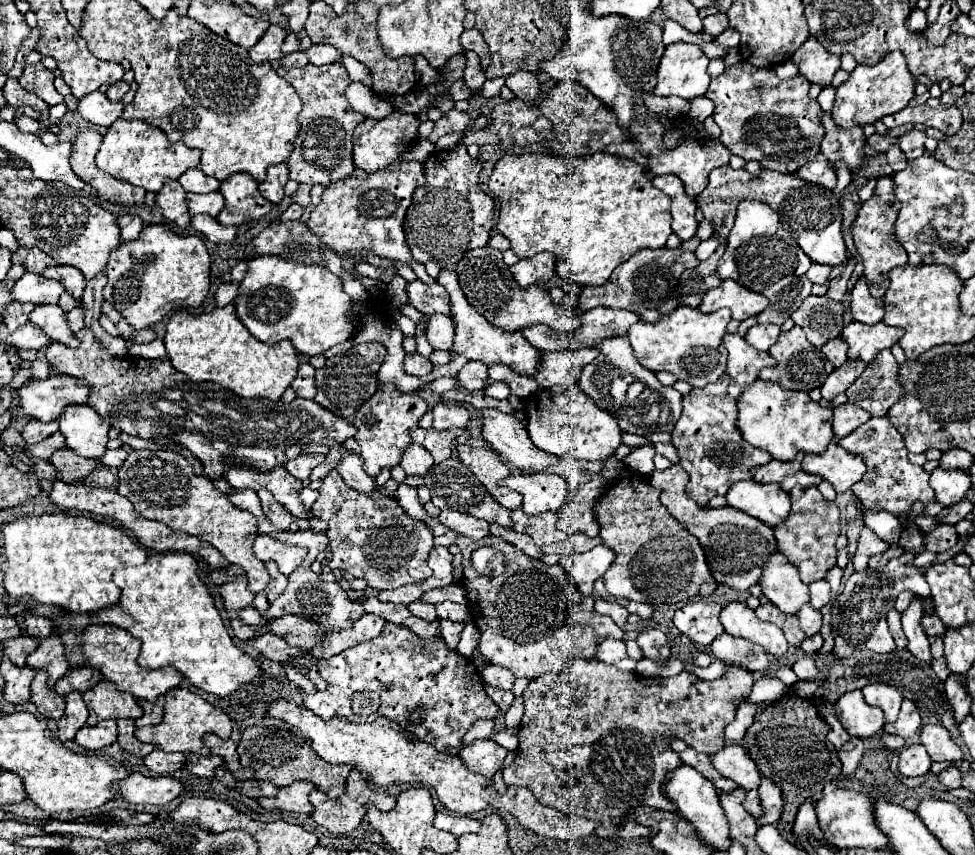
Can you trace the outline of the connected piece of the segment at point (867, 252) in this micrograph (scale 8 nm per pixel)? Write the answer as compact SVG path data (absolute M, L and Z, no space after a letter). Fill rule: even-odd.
M880 176L878 184L874 188L874 196L860 206L858 218L852 224L854 244L856 244L856 250L864 264L864 278L868 282L870 294L876 298L882 298L890 286L888 272L896 266L908 264L908 254L906 254L904 246L900 246L900 242L896 240L896 234L894 234L894 222L896 222L898 210L900 210L900 200L894 194L892 176Z

